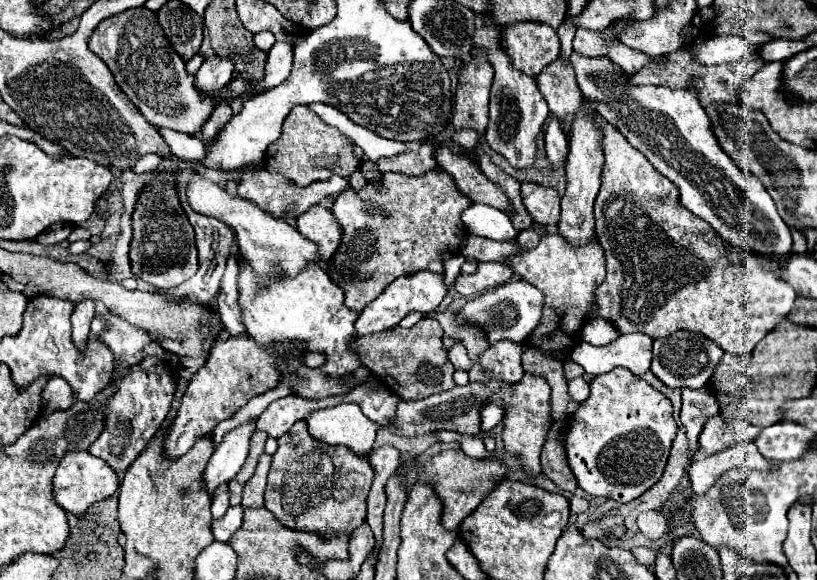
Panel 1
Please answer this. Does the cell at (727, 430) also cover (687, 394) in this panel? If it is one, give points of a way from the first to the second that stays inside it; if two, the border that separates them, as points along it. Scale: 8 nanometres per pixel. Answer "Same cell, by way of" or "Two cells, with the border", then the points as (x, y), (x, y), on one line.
Two cells, with the border (701, 453), (698, 440), (699, 435), (705, 423), (711, 417), (719, 414)

